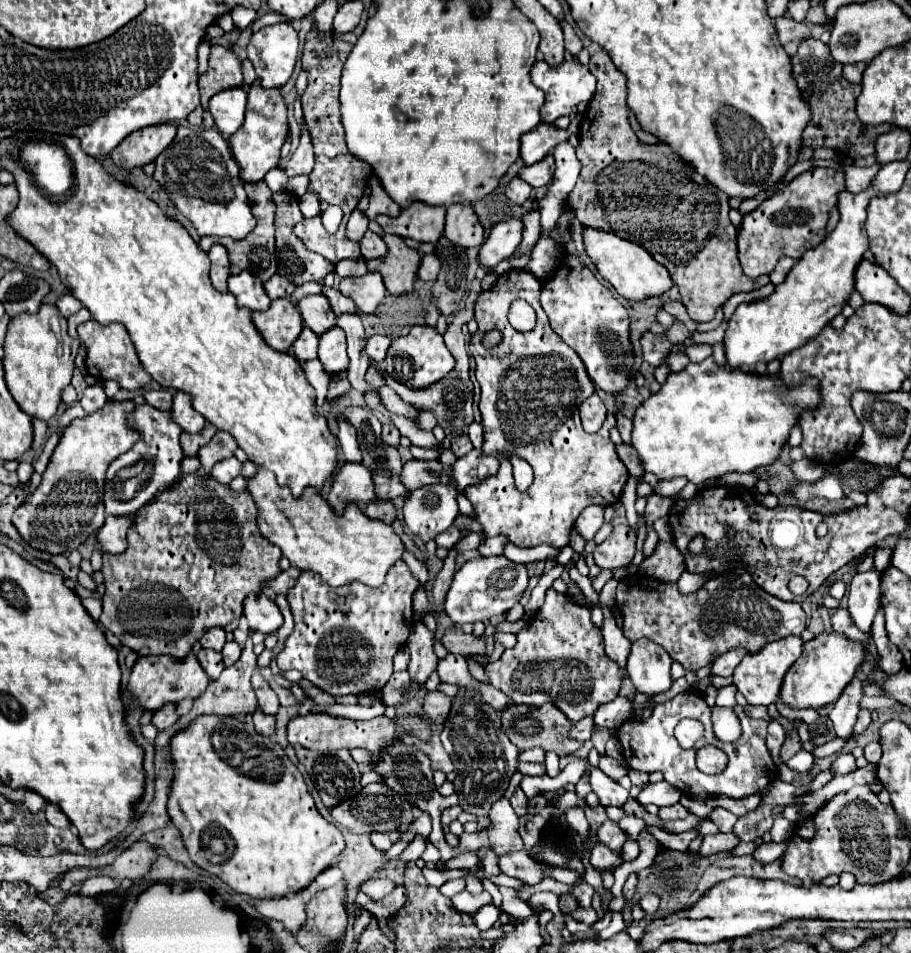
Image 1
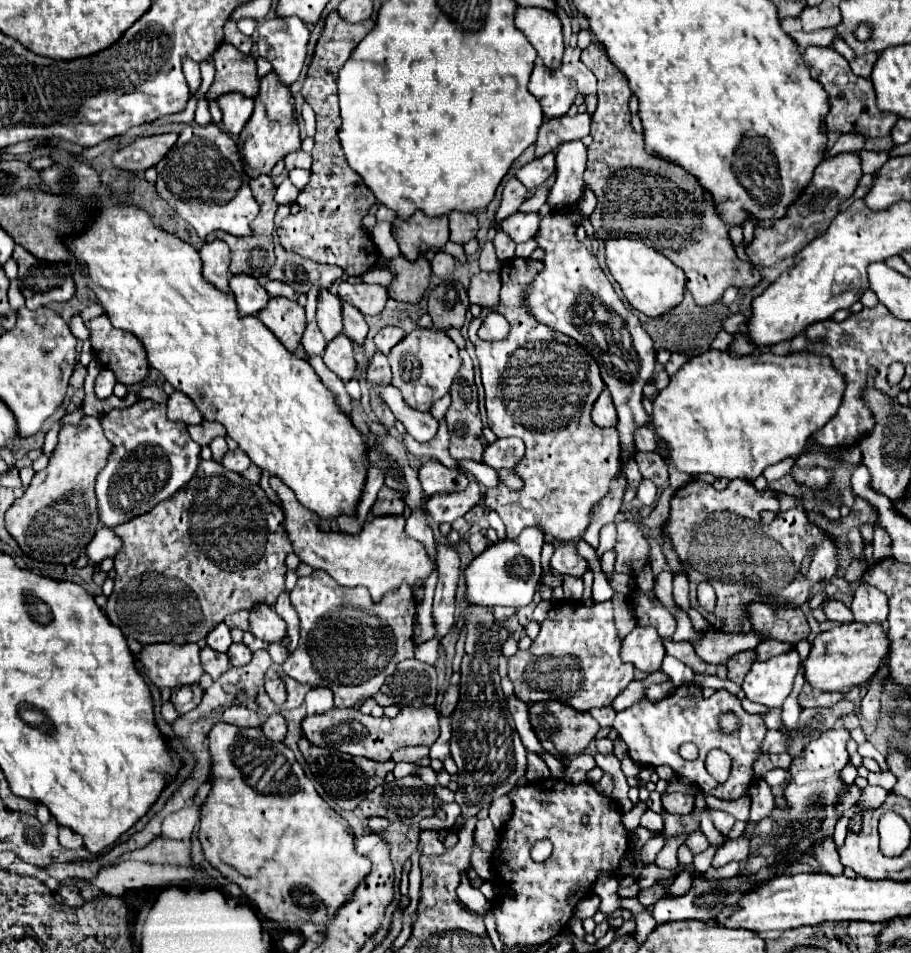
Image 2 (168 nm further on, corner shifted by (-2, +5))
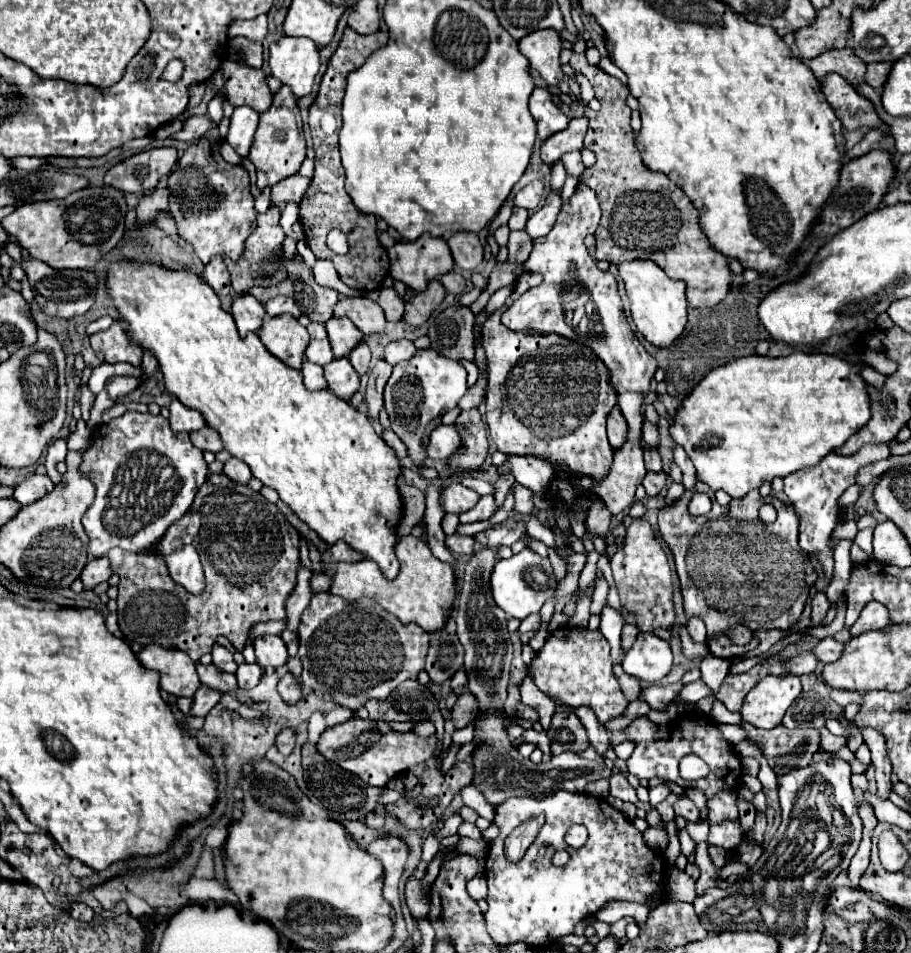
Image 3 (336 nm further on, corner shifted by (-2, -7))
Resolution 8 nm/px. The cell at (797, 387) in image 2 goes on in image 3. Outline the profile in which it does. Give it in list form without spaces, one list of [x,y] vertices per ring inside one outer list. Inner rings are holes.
[[[792,352],[788,356],[780,356],[780,358],[770,358],[770,356],[746,356],[742,360],[734,360],[730,364],[724,364],[722,368],[714,368],[714,372],[710,372],[710,376],[706,376],[692,392],[690,396],[686,396],[684,404],[680,406],[680,410],[674,416],[674,424],[670,426],[670,434],[674,438],[676,444],[682,444],[686,454],[690,456],[690,460],[696,466],[696,476],[698,480],[706,482],[712,490],[724,490],[728,492],[732,498],[742,498],[746,496],[750,490],[756,490],[762,486],[762,482],[772,482],[776,476],[784,478],[792,472],[804,470],[804,468],[812,468],[816,466],[826,454],[830,454],[832,450],[840,448],[852,434],[856,434],[862,426],[868,424],[870,420],[870,394],[866,390],[866,382],[860,376],[860,364],[850,364],[838,356],[830,356],[830,354],[804,354],[804,352]]]

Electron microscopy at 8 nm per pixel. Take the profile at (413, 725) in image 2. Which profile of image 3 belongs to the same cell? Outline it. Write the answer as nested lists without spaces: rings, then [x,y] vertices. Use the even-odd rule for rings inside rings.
[[[352,718],[344,724],[328,728],[318,740],[318,752],[324,758],[336,762],[340,768],[360,776],[366,784],[384,788],[388,780],[396,778],[396,776],[404,774],[408,768],[432,758],[436,754],[436,736],[418,738],[416,734],[396,732],[386,722]]]

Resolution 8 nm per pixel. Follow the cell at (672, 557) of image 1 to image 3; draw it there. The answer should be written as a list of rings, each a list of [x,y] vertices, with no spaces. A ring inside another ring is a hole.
[[[694,616],[688,620],[688,632],[690,632],[694,642],[706,642],[706,626],[700,618]]]

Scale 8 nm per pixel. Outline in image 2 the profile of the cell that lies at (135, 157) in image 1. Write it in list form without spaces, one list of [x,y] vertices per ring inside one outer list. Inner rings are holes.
[[[176,132],[136,138],[132,144],[120,148],[112,156],[112,162],[116,168],[122,168],[122,170],[144,172],[146,168],[156,166],[158,160],[162,160],[162,156],[166,156],[166,152],[174,146],[176,140],[178,140]]]

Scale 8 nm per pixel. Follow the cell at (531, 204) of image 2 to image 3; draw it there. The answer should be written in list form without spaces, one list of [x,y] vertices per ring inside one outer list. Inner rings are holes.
[[[559,160],[556,163],[554,163],[551,167],[551,173],[550,173],[551,189],[562,190],[566,178],[567,178],[566,170],[562,162]]]

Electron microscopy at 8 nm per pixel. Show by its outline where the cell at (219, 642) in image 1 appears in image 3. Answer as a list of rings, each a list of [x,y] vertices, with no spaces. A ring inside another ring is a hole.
[[[220,644],[214,646],[214,650],[212,650],[212,658],[214,658],[214,664],[216,664],[218,668],[226,670],[226,672],[236,672],[236,668],[238,668],[238,664],[234,662],[232,652],[228,652],[228,650],[226,650],[224,646],[220,646]]]

